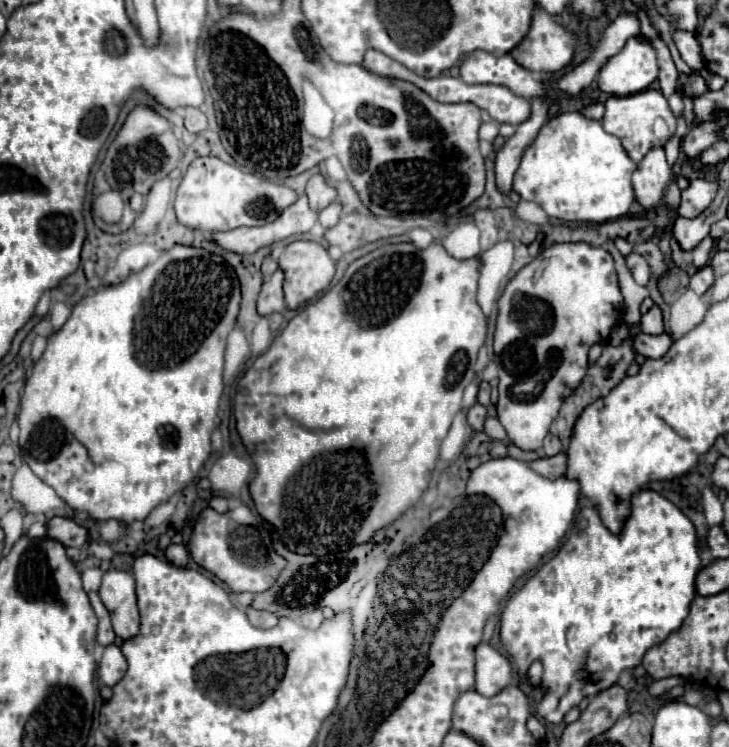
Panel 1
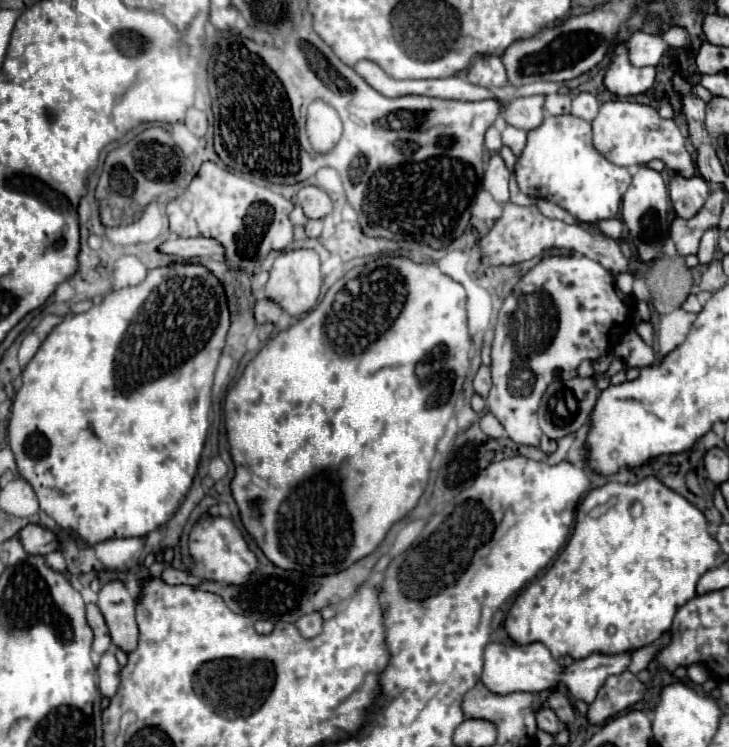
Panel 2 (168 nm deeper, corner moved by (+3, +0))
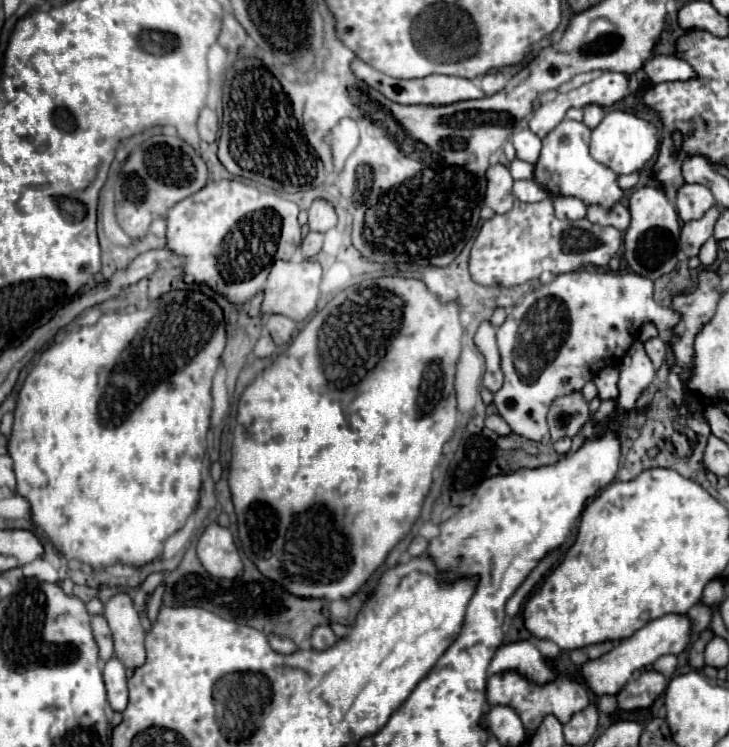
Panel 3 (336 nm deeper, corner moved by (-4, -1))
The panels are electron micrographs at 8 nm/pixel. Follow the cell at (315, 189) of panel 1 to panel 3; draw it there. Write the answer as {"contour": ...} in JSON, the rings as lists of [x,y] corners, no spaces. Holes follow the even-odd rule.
{"contour":[[[319,199],[311,205],[311,209],[309,209],[309,229],[311,231],[325,233],[331,227],[335,227],[335,223],[337,223],[337,215],[335,215],[331,203]]]}

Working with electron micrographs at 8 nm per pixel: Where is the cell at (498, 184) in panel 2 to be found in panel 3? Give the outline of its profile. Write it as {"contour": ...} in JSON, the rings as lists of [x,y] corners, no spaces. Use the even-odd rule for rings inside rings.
{"contour":[[[501,163],[487,169],[487,191],[485,191],[485,205],[495,213],[507,213],[513,207],[515,195],[511,191],[513,177],[509,169]]]}

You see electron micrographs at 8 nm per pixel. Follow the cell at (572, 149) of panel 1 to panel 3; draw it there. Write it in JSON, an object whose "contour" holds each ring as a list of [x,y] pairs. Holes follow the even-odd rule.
{"contour":[[[563,119],[547,137],[543,137],[541,157],[535,163],[535,181],[553,195],[579,197],[587,205],[601,205],[609,209],[621,201],[623,191],[617,185],[617,175],[589,155],[589,137],[591,131],[585,123]]]}

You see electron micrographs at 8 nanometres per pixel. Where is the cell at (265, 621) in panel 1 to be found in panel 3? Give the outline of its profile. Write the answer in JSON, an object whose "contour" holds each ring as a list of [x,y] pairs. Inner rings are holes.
{"contour":[[[269,635],[269,645],[277,653],[293,653],[297,649],[297,645],[291,639],[281,639],[281,637],[275,637],[275,635]]]}

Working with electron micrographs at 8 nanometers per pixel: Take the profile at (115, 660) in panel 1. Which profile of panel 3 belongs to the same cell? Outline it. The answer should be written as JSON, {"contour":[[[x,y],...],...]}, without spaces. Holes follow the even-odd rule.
{"contour":[[[117,657],[105,663],[103,679],[105,679],[107,699],[111,709],[123,713],[123,709],[127,707],[127,675],[125,675],[123,663]]]}

